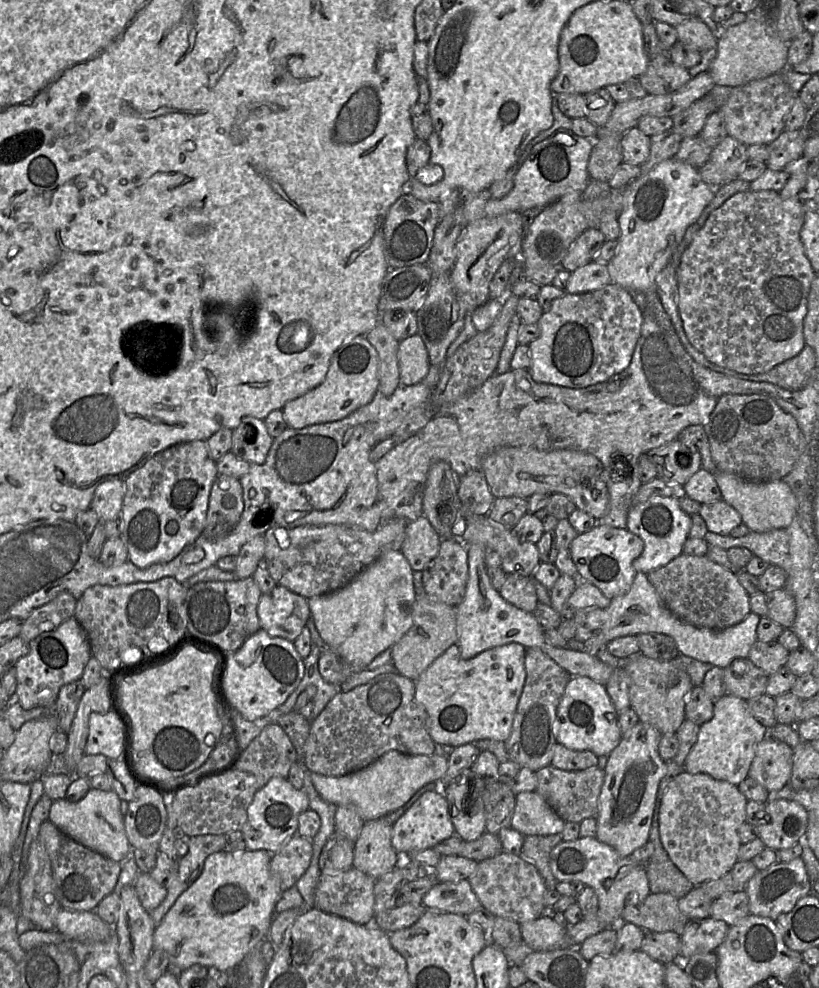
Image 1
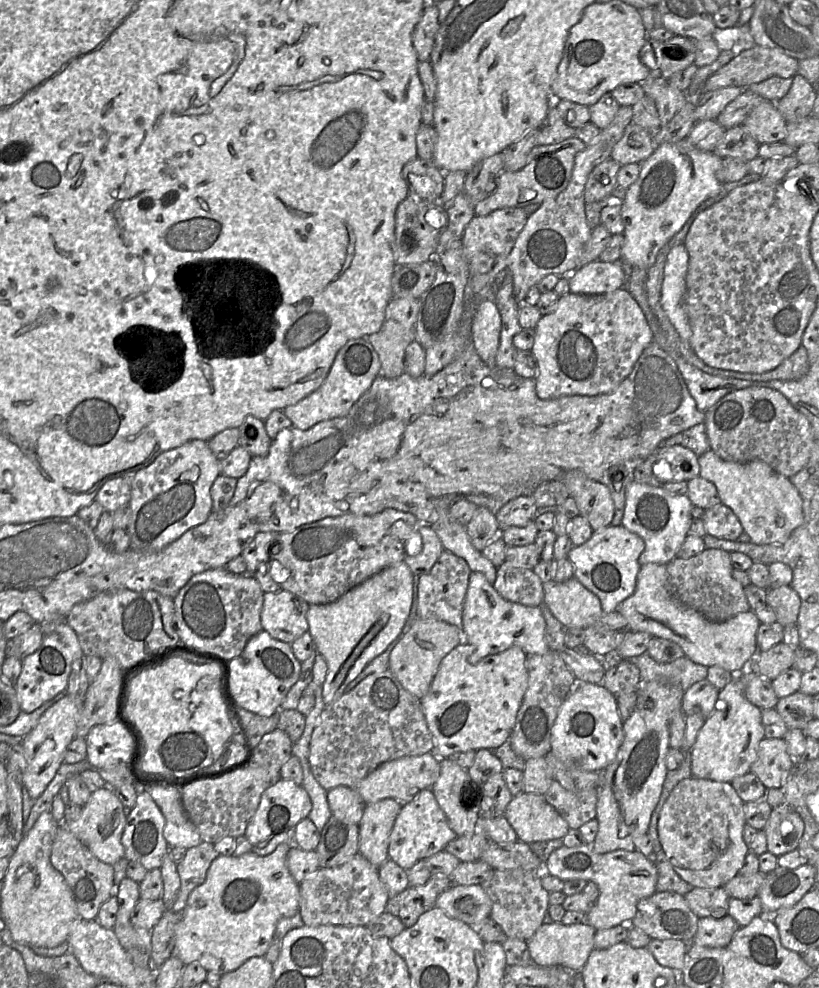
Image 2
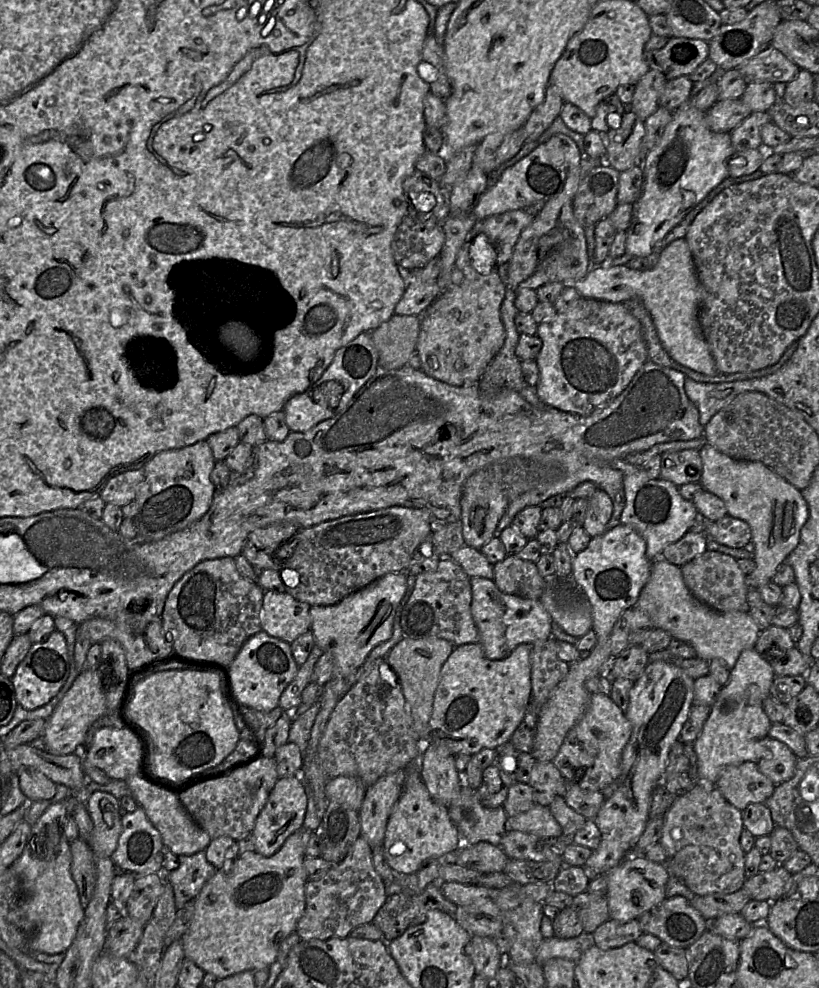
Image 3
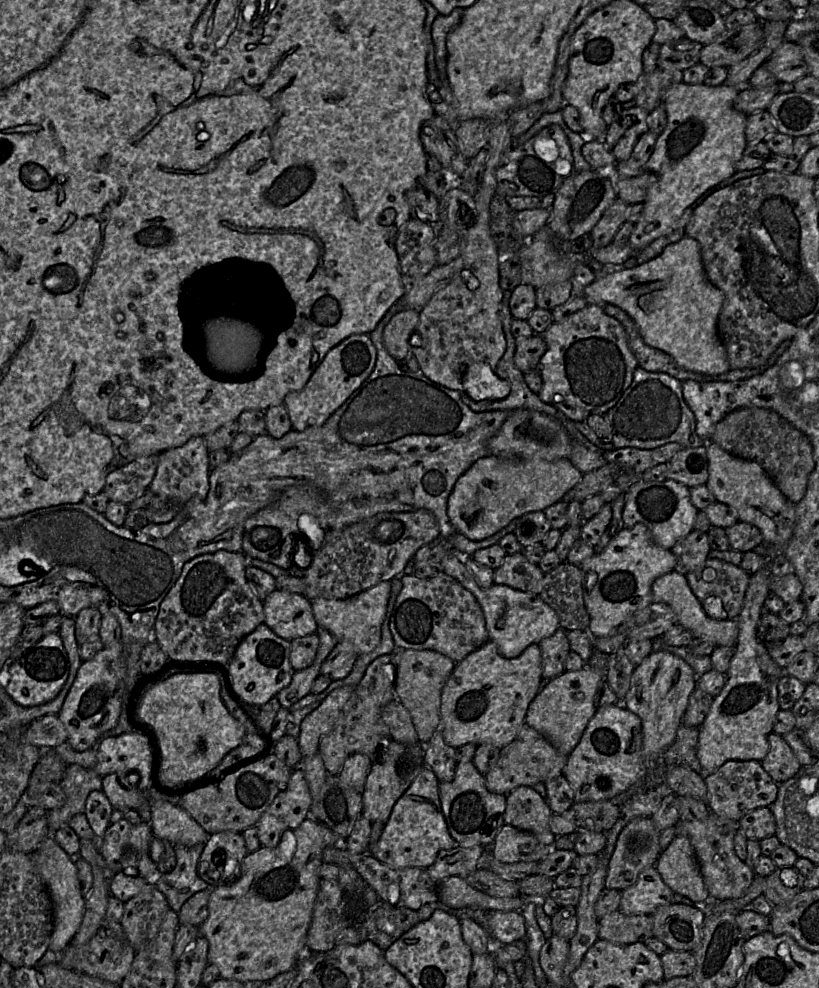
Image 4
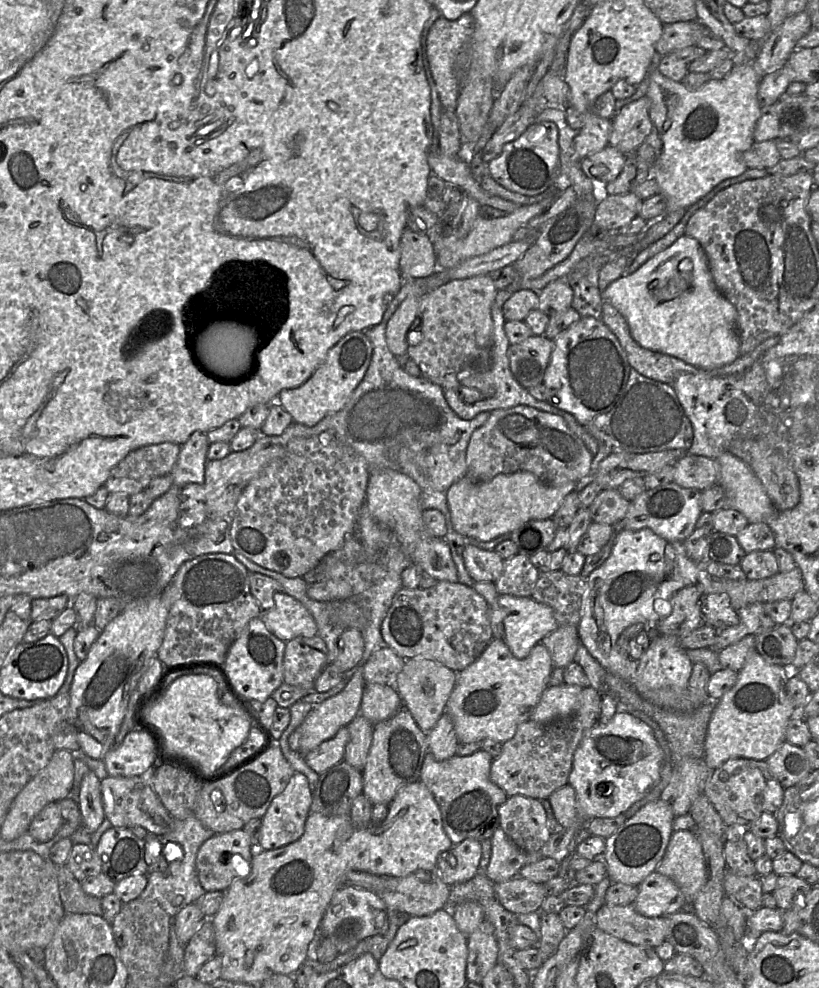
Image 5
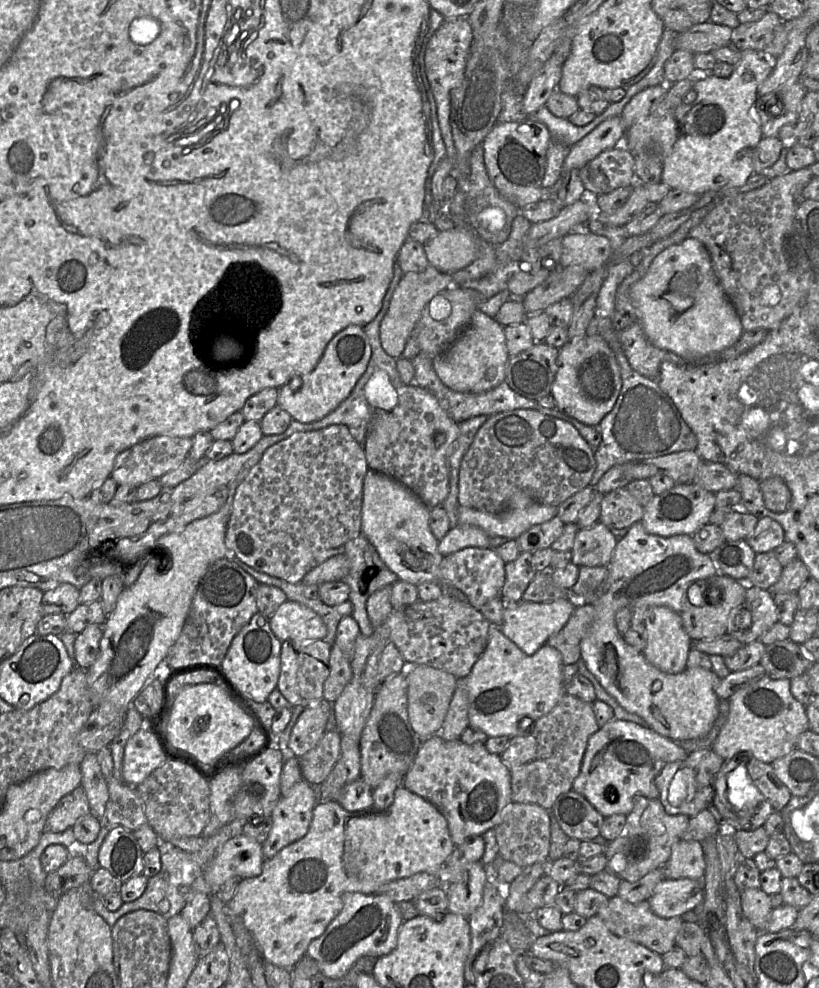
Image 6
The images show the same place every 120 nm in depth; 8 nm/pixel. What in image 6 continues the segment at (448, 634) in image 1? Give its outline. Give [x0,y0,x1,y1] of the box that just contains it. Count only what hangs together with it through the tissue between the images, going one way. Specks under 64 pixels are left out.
[405,665,458,739]

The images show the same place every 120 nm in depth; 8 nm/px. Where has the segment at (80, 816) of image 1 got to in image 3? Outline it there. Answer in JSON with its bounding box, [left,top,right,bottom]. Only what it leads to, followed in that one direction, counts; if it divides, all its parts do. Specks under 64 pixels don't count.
[86,791,122,861]

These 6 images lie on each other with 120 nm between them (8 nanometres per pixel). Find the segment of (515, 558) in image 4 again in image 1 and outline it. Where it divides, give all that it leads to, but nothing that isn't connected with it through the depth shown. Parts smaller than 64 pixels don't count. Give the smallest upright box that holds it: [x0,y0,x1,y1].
[499,573,538,612]

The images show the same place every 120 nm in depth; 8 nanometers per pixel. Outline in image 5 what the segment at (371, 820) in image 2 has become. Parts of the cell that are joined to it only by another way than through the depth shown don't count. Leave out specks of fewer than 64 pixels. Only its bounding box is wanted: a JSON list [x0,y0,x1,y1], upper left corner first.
[362,706,428,805]

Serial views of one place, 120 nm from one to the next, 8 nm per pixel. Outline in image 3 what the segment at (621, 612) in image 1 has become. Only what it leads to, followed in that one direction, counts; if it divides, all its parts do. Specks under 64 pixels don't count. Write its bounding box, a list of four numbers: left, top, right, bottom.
[633,558,761,670]

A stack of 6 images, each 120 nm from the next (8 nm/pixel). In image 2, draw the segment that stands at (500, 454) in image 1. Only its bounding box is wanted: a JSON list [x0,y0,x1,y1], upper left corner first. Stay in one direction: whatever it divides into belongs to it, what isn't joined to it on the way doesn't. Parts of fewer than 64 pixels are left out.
[556,470,614,531]

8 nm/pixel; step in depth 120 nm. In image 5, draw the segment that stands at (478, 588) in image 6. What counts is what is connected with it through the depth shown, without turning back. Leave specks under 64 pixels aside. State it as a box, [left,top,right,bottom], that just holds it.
[463,544,504,583]

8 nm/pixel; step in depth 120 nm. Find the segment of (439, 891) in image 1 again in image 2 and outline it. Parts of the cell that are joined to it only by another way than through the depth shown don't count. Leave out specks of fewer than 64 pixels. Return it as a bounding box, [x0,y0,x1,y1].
[436,884,492,926]

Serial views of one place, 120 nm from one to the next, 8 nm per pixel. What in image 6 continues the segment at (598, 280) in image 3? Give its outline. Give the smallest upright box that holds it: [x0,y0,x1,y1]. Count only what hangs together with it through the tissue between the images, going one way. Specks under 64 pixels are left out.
[629,237,743,360]

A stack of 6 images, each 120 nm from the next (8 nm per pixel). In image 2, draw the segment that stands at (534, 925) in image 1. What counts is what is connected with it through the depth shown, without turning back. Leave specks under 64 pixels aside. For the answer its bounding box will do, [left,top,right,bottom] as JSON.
[527,923,596,972]

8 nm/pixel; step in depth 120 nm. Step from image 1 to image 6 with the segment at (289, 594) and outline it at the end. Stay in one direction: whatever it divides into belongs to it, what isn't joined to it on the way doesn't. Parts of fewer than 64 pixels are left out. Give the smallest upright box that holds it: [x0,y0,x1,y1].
[270,600,327,643]

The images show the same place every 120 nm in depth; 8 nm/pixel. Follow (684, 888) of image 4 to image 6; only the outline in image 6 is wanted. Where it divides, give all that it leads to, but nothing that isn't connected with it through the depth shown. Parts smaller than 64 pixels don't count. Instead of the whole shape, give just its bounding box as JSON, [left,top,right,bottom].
[662,839,706,881]

